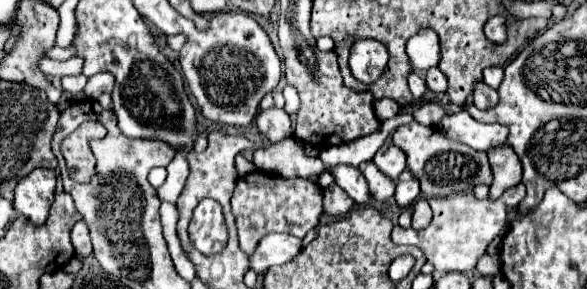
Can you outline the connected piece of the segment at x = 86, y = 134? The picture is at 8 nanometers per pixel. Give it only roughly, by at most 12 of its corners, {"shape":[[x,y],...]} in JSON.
{"shape":[[84,122],[72,132],[62,152],[70,178],[94,176],[94,154],[88,140],[104,138],[106,128]]}

